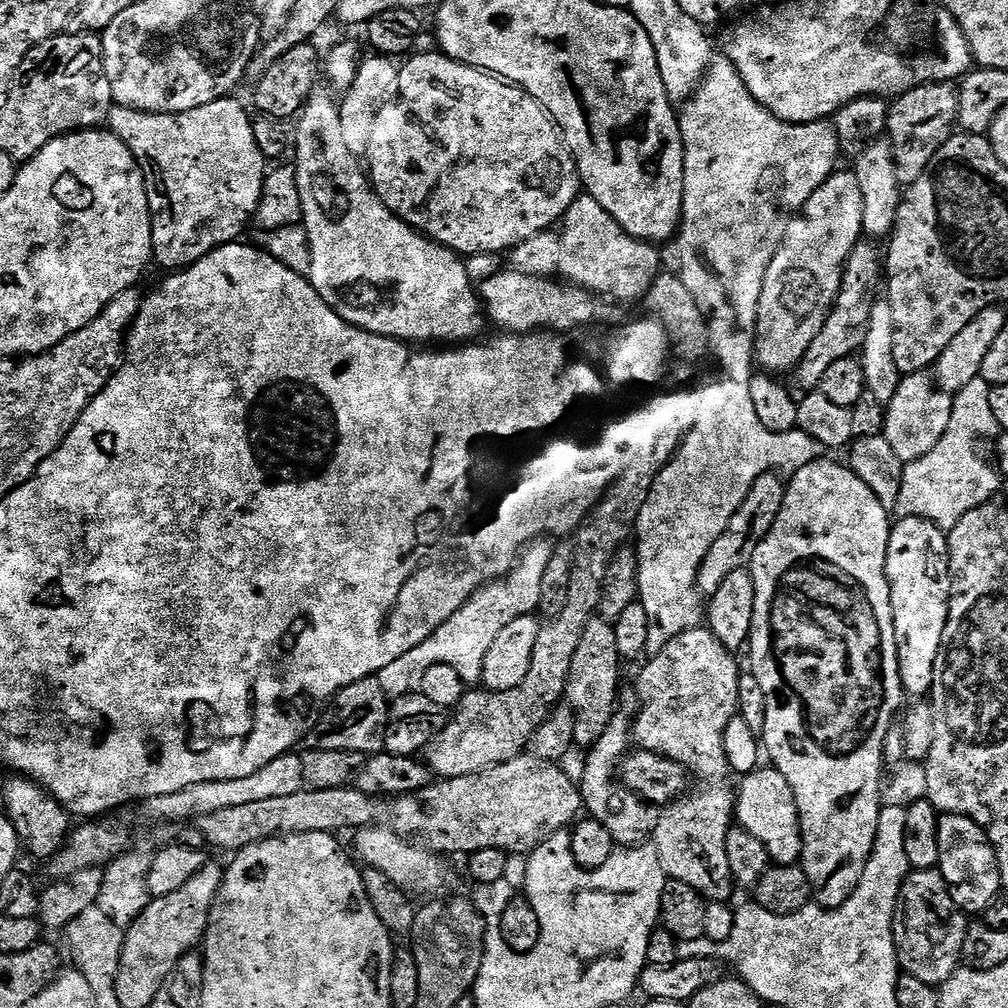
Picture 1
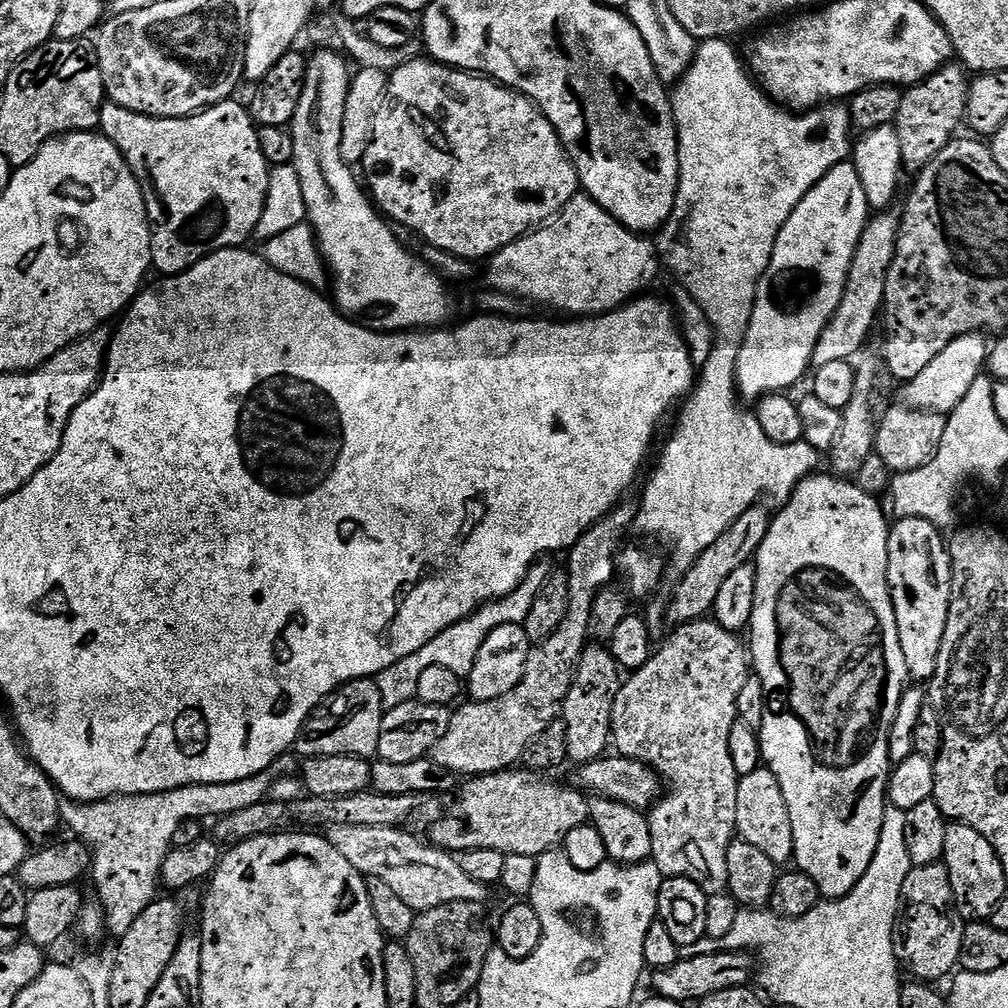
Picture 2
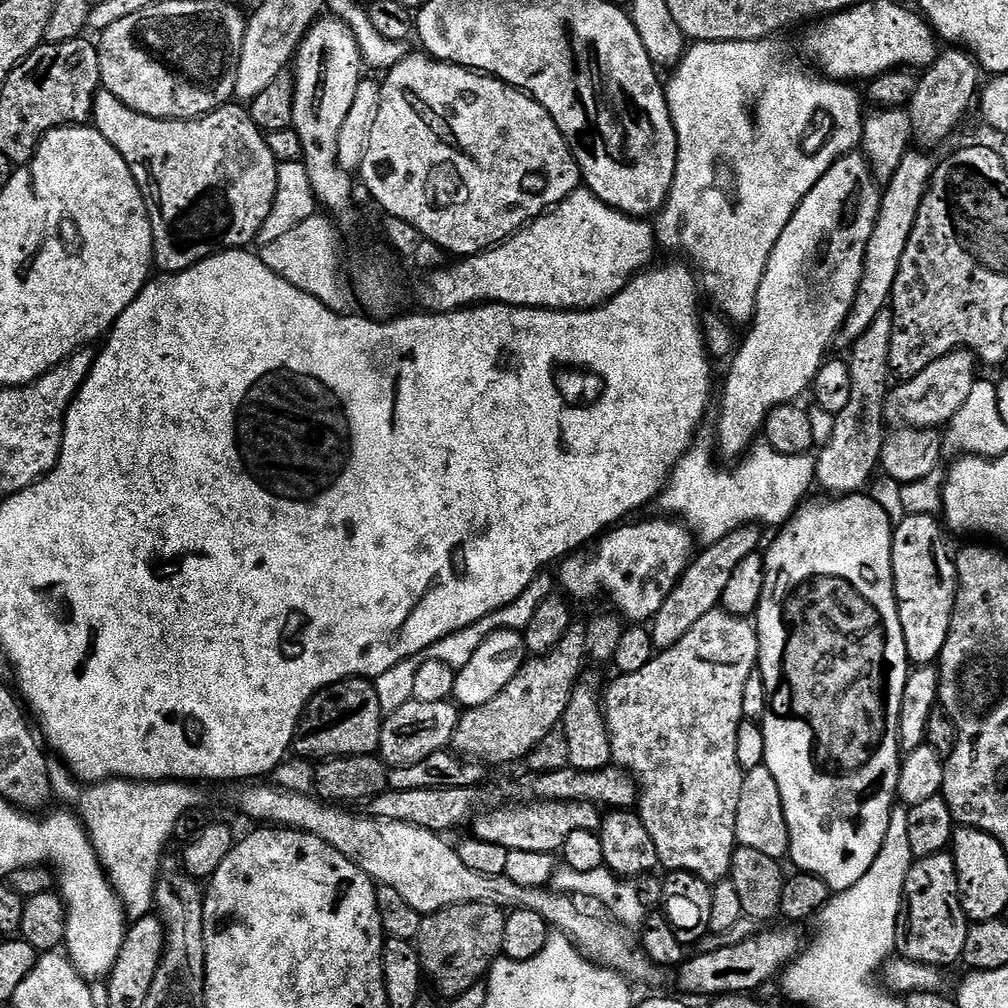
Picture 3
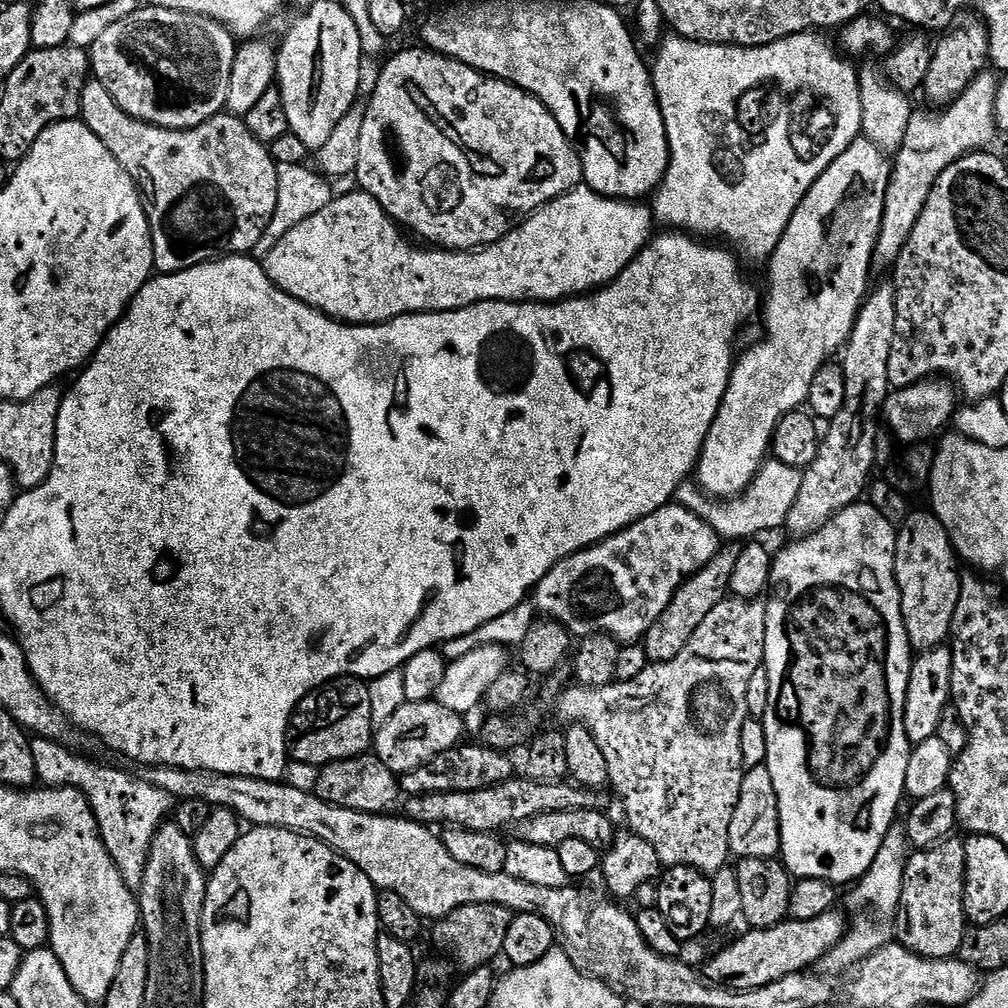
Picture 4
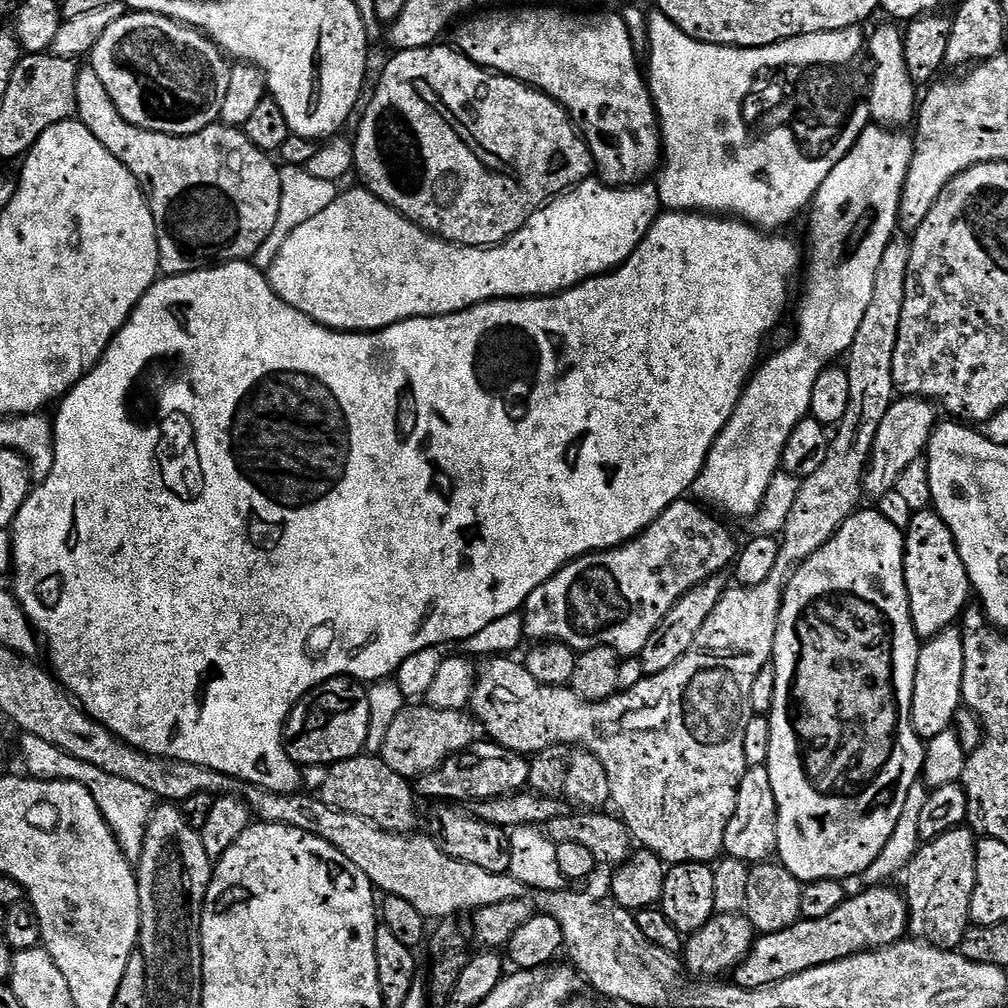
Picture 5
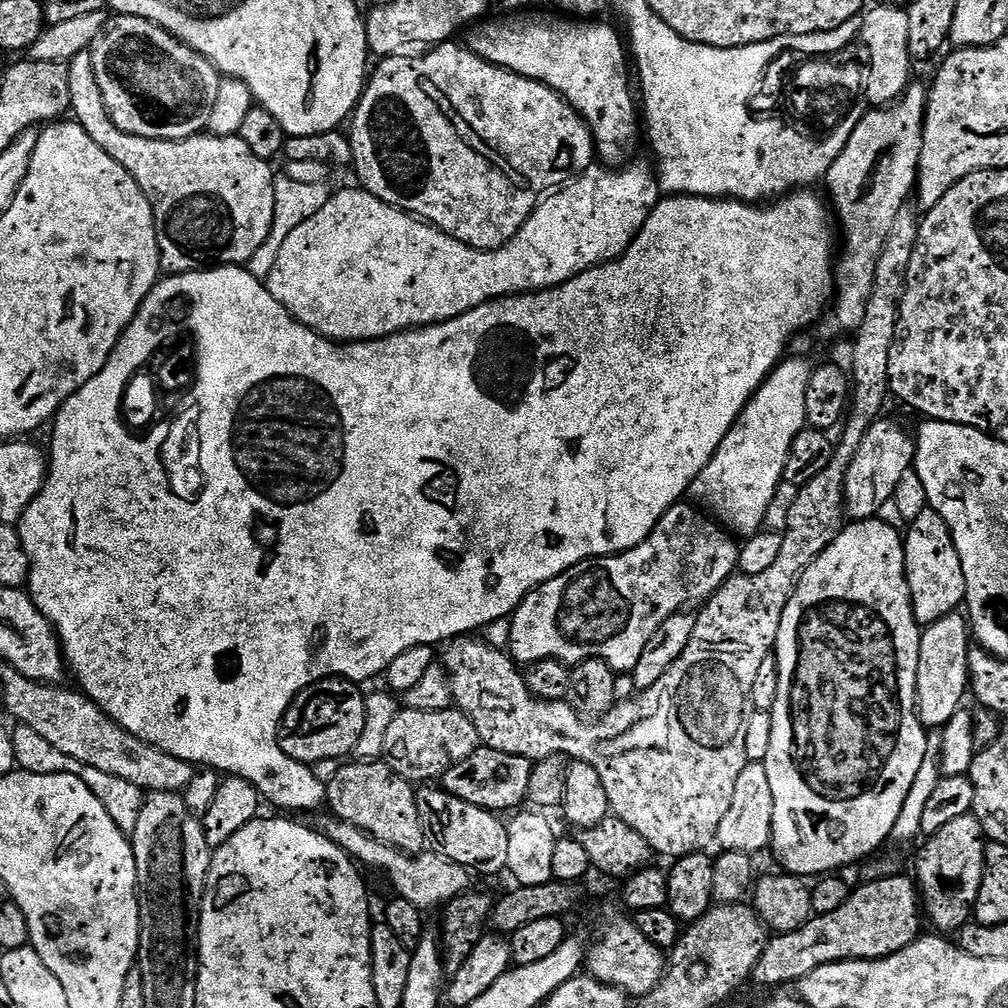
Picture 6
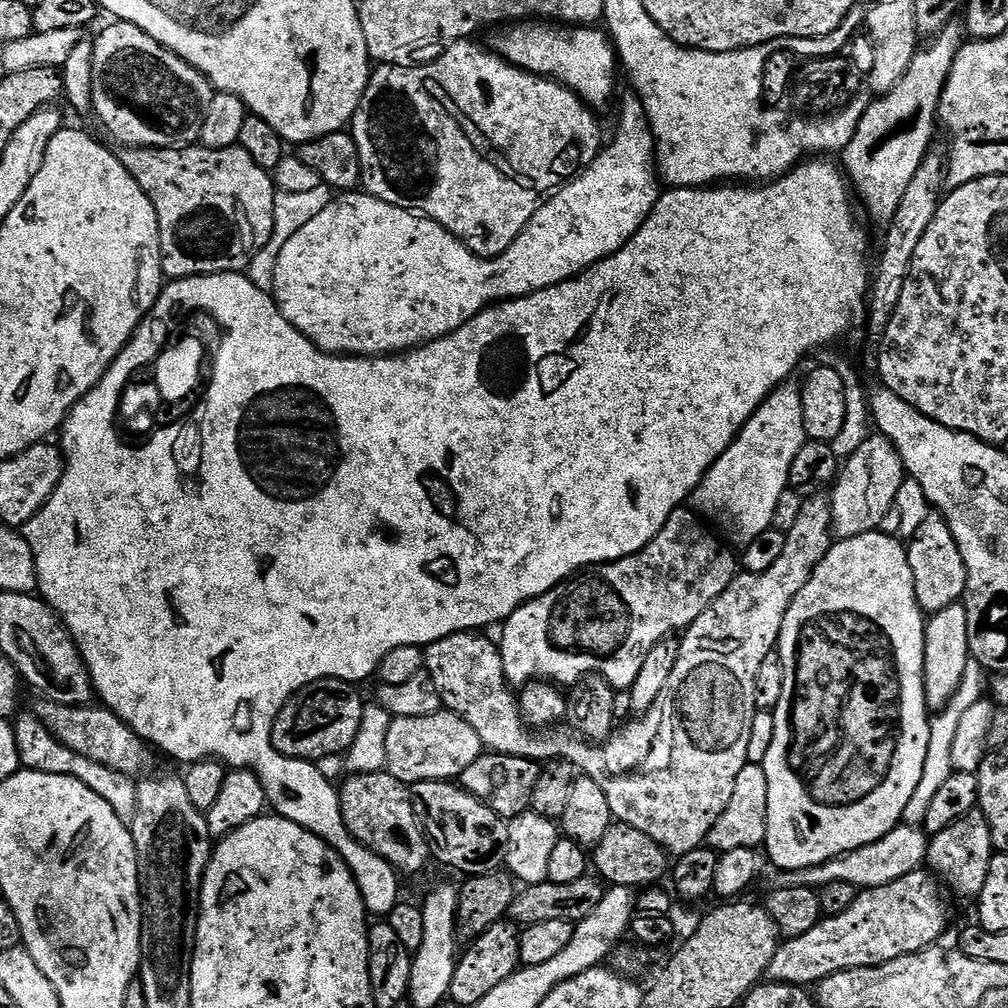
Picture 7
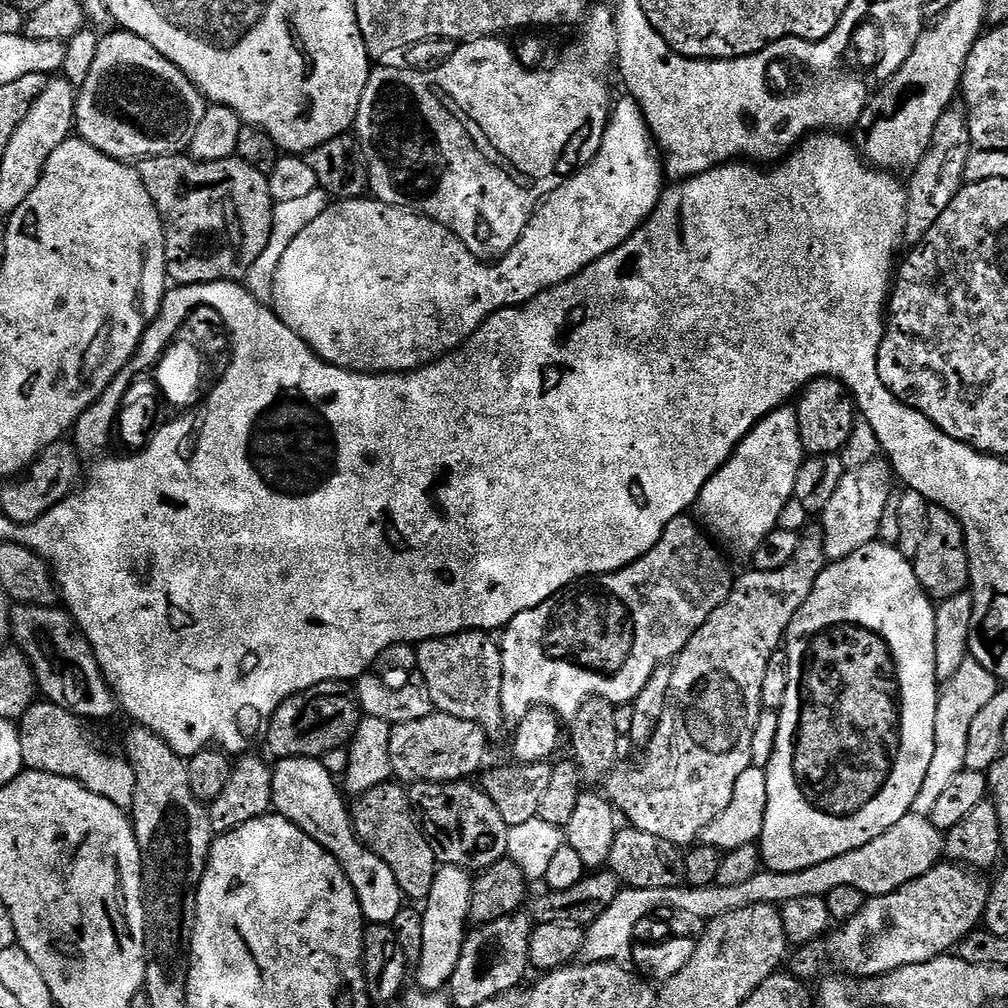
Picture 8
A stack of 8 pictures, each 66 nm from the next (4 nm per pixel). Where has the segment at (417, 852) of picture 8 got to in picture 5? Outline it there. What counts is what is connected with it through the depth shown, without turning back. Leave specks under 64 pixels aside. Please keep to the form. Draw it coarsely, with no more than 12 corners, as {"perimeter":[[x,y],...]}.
{"perimeter":[[379,755],[331,765],[318,795],[387,832],[417,831],[409,777]]}

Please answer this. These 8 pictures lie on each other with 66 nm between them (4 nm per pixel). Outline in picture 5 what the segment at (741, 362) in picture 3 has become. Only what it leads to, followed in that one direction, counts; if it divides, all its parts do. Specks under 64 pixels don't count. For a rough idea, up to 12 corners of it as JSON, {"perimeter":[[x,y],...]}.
{"perimeter":[[865,128],[807,213],[796,341],[744,385],[691,495],[751,518],[851,350],[913,137]]}

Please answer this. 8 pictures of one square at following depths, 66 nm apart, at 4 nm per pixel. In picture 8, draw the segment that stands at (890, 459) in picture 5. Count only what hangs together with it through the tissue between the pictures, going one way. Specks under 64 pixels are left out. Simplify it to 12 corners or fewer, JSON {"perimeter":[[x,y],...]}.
{"perimeter":[[884,458],[849,468],[819,513],[829,561],[879,537],[894,481]]}

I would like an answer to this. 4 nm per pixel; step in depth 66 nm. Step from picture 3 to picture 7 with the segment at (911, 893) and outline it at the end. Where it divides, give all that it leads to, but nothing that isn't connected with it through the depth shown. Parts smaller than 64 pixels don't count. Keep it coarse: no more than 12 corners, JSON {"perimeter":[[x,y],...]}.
{"perimeter":[[977,810],[929,839],[926,864],[962,899],[986,886],[994,845]]}

